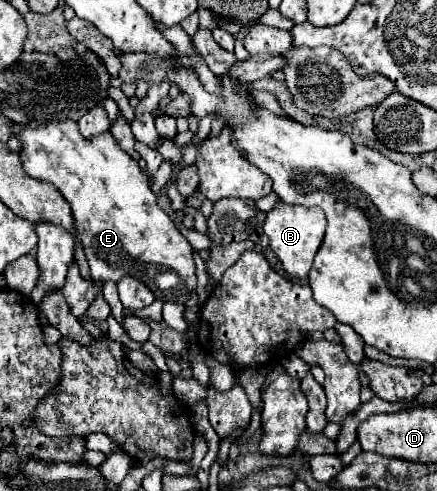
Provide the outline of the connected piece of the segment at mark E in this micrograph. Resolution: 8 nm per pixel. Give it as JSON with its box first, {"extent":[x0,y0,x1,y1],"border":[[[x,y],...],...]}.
{"extent":[16,121,196,305],"border":[[[52,121],[48,125],[40,125],[38,129],[32,129],[32,127],[16,127],[16,137],[24,143],[24,149],[22,149],[22,161],[24,161],[24,171],[30,175],[30,177],[36,177],[40,181],[46,181],[46,183],[52,183],[58,187],[58,191],[64,195],[64,199],[72,205],[72,215],[74,215],[74,225],[76,225],[76,243],[80,243],[84,247],[84,253],[86,253],[86,259],[88,259],[88,265],[90,265],[90,275],[94,281],[120,281],[122,277],[126,275],[132,275],[136,279],[140,279],[142,283],[148,285],[148,289],[156,295],[156,299],[160,301],[174,301],[174,303],[180,303],[180,305],[186,305],[186,301],[190,299],[188,295],[196,289],[196,265],[194,265],[194,249],[190,247],[190,243],[180,235],[180,231],[174,227],[172,219],[158,207],[156,203],[156,195],[150,191],[150,179],[140,171],[138,163],[118,145],[118,141],[112,137],[112,133],[104,131],[92,139],[84,139],[80,137],[80,131],[78,131],[78,125],[74,121]]]}

